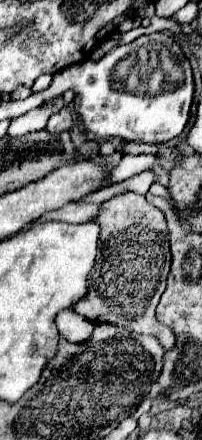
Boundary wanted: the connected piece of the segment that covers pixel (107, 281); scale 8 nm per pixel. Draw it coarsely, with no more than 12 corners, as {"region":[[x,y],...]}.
{"region":[[125,192],[103,202],[99,256],[73,312],[175,334],[155,318],[171,266],[163,212]]}

